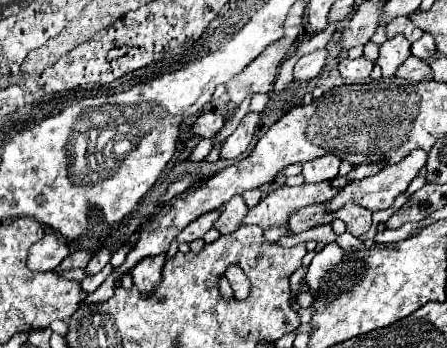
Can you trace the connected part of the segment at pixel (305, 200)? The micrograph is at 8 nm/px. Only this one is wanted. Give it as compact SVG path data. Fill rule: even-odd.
M329 181L321 183L303 183L299 187L289 187L283 185L281 189L269 193L265 199L259 201L255 209L251 209L243 225L259 225L261 229L271 229L271 227L283 227L287 225L289 213L293 209L303 209L313 203L323 203L333 199L339 193Z

